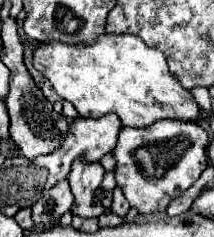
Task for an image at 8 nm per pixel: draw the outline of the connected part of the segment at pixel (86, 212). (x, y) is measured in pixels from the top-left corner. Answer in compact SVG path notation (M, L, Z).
M83 156L73 160L71 174L67 176L71 184L71 192L75 196L75 204L71 208L73 214L81 218L97 218L105 212L105 208L95 200L97 190L103 182L105 168L101 162L85 162Z

